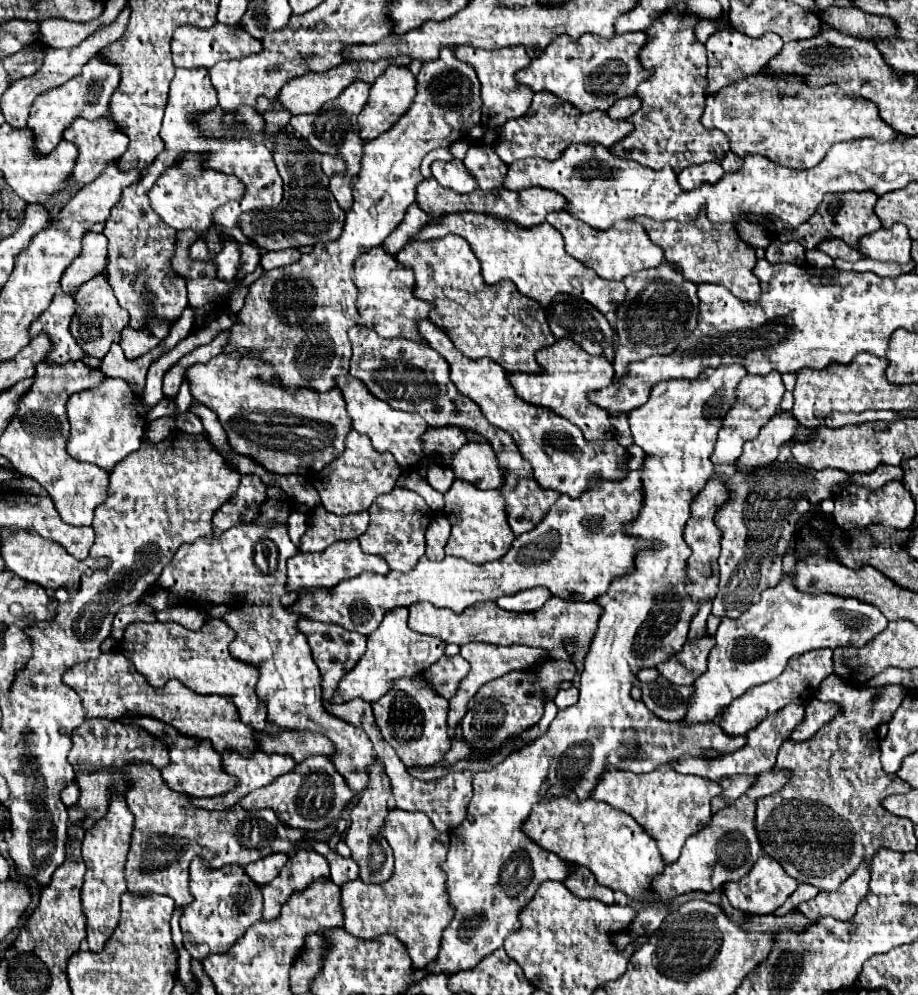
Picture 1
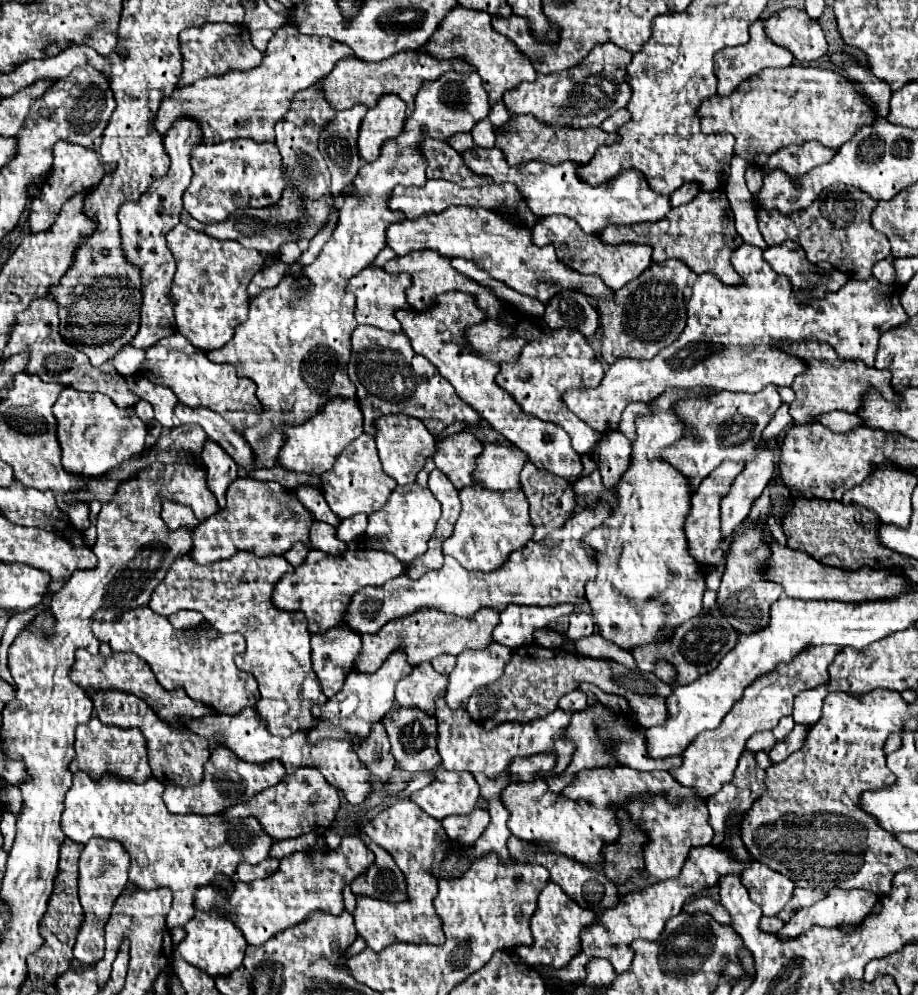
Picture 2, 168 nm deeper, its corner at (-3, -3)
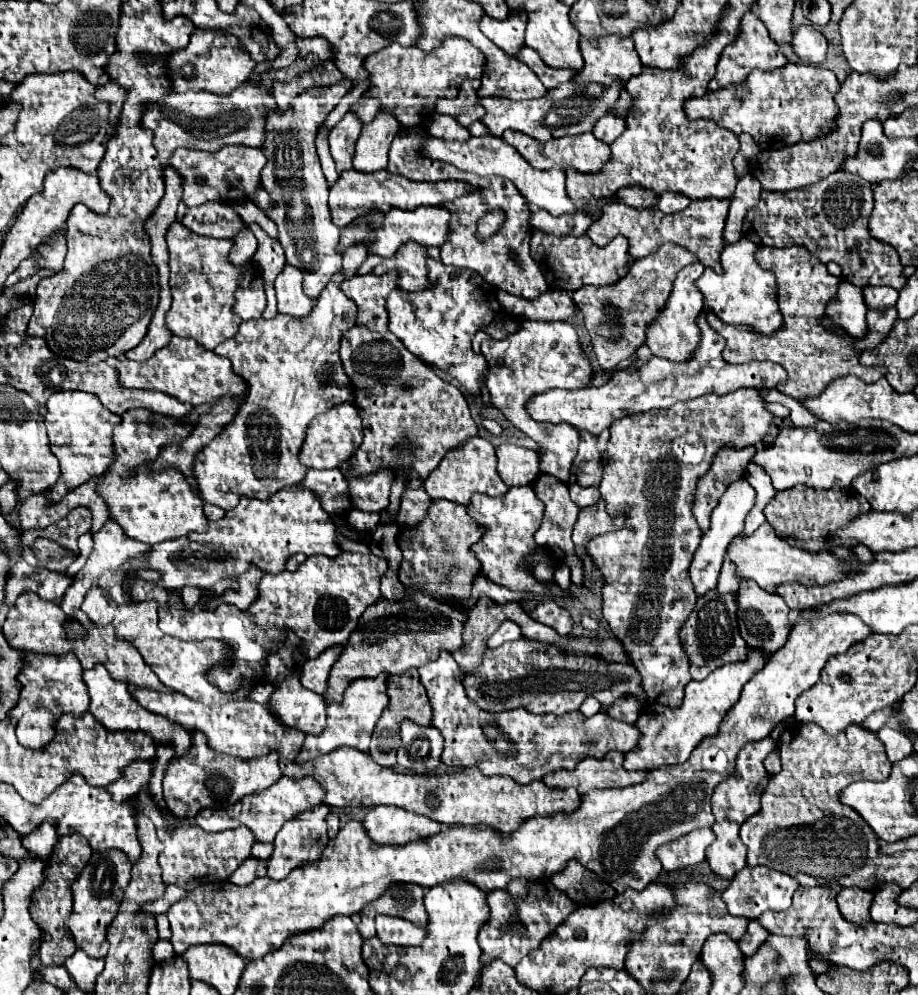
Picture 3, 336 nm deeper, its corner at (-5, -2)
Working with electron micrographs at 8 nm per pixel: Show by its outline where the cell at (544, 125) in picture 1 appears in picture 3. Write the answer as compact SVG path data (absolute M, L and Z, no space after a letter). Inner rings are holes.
M504 131L502 135L502 141L506 141L508 145L512 145L532 167L538 167L538 169L550 169L554 165L560 165L560 167L572 167L576 171L582 171L582 173L594 173L598 171L608 159L610 159L610 145L596 139L592 133L584 133L584 135L570 135L570 137L558 137L558 139L552 139L552 141L536 141L520 131Z

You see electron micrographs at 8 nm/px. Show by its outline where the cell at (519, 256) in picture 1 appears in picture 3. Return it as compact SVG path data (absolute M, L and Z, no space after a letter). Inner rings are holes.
M418 207L414 211L390 211L386 213L384 219L384 227L380 231L372 231L366 225L362 227L344 227L342 229L342 237L340 237L340 247L338 251L342 253L344 247L350 247L352 243L364 243L368 247L368 251L372 251L374 255L380 257L394 257L394 253L406 243L406 241L416 241L424 247L442 247L448 237L452 235L452 227L450 227L450 211L444 207Z

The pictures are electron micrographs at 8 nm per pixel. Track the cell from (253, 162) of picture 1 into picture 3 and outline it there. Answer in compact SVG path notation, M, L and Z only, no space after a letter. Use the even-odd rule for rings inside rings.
M230 145L222 147L220 151L208 153L198 149L176 149L170 157L172 167L184 175L184 195L182 201L188 207L200 207L208 201L218 201L226 205L238 205L238 201L252 199L260 189L260 171L264 169L266 155L262 147L244 147L244 145Z

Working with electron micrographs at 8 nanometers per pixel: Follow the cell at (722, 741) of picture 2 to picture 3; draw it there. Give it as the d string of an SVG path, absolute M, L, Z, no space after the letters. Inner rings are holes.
M832 615L832 619L816 619L816 623L798 623L792 627L788 641L768 661L764 671L758 671L746 685L738 699L738 703L728 711L724 723L720 725L718 735L712 735L692 751L690 759L684 765L668 765L656 771L650 771L648 779L640 785L630 785L622 789L594 789L582 797L582 805L572 815L552 815L552 817L532 817L528 819L516 833L500 835L490 827L462 827L452 825L440 831L440 835L432 835L432 839L420 839L420 843L408 843L408 847L386 847L372 843L362 827L360 821L348 821L332 839L324 855L314 863L304 863L290 871L290 875L282 881L270 877L258 877L250 885L234 885L230 881L212 883L208 887L198 887L188 891L184 899L170 907L168 921L172 927L170 943L174 951L180 955L192 945L198 943L222 943L236 949L244 959L260 959L270 951L276 951L286 937L294 935L296 931L310 931L322 927L334 915L352 915L360 913L360 909L370 903L372 899L384 893L384 887L390 883L416 883L422 887L440 885L448 879L466 877L470 883L476 883L484 891L504 889L512 879L518 877L550 877L552 873L564 869L568 859L578 859L586 869L594 871L612 885L618 893L626 889L644 889L648 883L656 881L662 871L660 861L656 859L656 849L668 841L674 841L686 835L692 829L710 827L714 823L710 797L718 783L728 779L736 767L738 751L752 741L760 741L770 735L770 731L794 715L794 701L800 693L810 689L820 681L820 671L824 669L826 661L832 655L846 653L854 643L866 639L872 631L860 623L860 619L852 615Z

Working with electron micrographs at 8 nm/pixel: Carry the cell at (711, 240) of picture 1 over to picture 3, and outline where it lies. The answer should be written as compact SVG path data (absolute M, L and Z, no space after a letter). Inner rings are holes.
M694 199L684 211L664 215L658 209L632 209L624 203L612 203L612 207L604 207L604 219L600 223L590 225L586 231L596 245L608 245L616 235L624 235L630 239L630 255L632 259L642 259L650 253L656 253L662 243L676 243L698 257L704 267L712 267L716 273L724 273L720 263L720 253L726 247L724 243L724 225L728 217L730 199Z

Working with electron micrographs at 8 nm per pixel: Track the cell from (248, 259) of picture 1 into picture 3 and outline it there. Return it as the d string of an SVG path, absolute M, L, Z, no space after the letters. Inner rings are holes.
M180 221L168 227L166 243L170 251L170 289L172 307L166 313L168 329L178 337L192 337L202 347L214 349L218 343L236 335L242 319L234 313L234 293L240 287L244 271L230 261L232 239L214 239L192 233Z

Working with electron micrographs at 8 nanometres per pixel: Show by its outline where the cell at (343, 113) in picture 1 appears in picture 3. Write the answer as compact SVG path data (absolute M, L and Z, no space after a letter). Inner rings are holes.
M346 113L344 119L330 131L328 143L330 143L330 155L336 163L336 171L350 171L352 167L352 157L354 157L354 143L360 135L362 121L354 113Z

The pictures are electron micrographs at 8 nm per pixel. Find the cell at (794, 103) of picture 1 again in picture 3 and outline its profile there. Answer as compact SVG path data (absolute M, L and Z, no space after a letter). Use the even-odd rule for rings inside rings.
M788 63L780 71L752 71L740 87L708 91L684 105L688 119L712 119L734 135L748 133L762 149L780 149L800 141L830 135L836 125L838 107L834 101L840 81L830 69Z

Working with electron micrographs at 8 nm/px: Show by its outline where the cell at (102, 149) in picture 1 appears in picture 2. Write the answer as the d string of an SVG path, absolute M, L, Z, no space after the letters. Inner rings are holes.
M60 140L54 146L54 164L50 170L50 176L46 180L46 184L42 186L40 194L32 198L30 202L30 212L28 212L28 222L30 222L30 232L44 232L46 228L50 228L50 224L54 224L62 204L76 194L86 194L88 190L94 190L98 186L98 182L106 176L108 164L102 164L98 154L94 150L88 150L84 146L78 144L70 144Z

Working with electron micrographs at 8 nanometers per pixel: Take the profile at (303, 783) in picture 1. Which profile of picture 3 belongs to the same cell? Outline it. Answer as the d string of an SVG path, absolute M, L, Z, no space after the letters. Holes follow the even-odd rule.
M282 777L278 783L274 783L268 791L260 791L258 795L248 795L244 799L240 799L240 803L234 803L232 807L226 807L226 809L204 809L200 811L200 815L196 815L196 823L204 829L204 831L222 831L222 829L236 829L240 825L246 825L254 831L256 839L262 841L262 843L272 843L276 833L280 831L280 827L294 819L298 813L306 811L306 809L312 809L316 805L322 805L324 803L324 789L322 785L312 779L312 777L304 777L300 781L294 781L294 779L288 779L288 777Z

